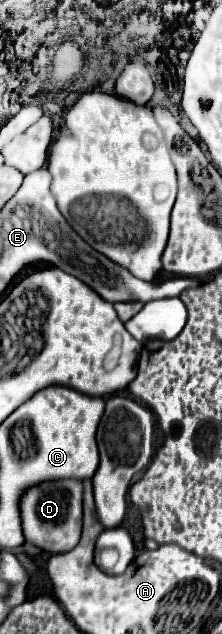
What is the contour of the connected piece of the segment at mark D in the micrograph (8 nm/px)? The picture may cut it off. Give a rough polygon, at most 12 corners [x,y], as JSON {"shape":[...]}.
{"shape":[[55,480],[21,498],[23,534],[49,554],[81,540],[83,484]]}

